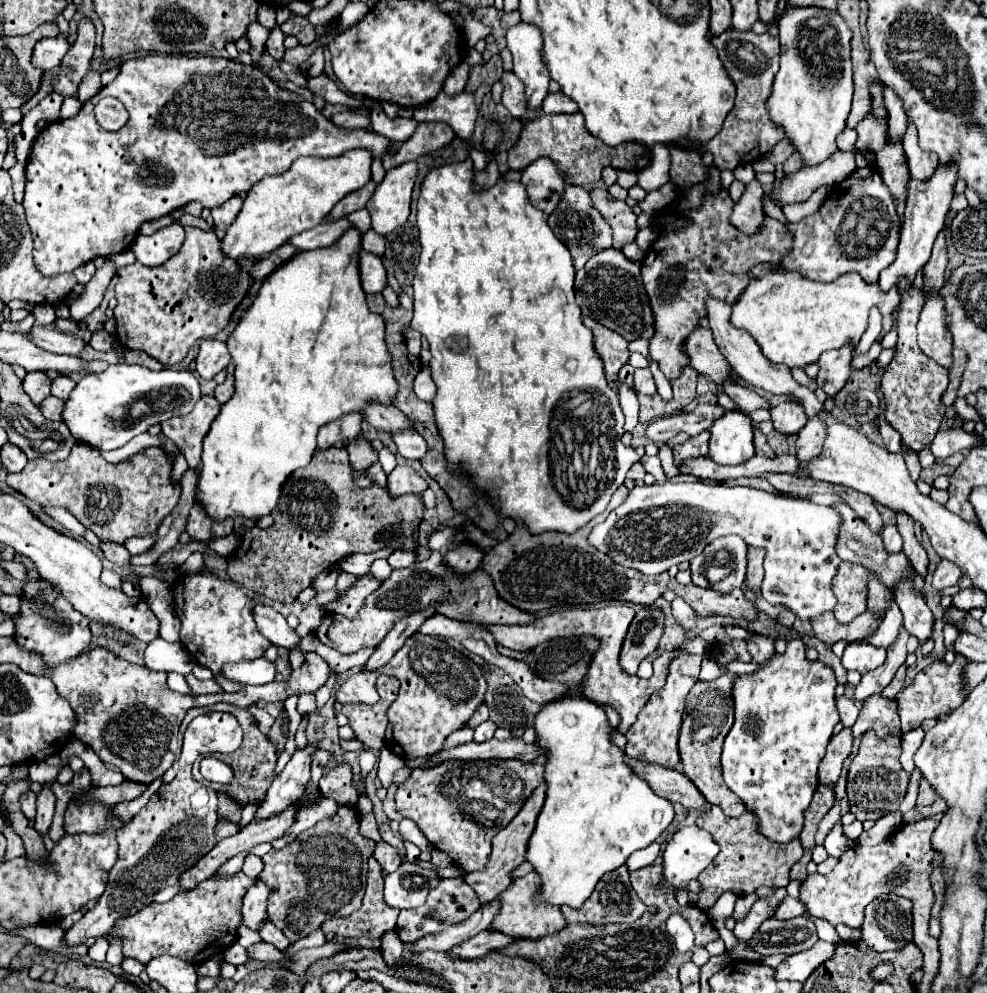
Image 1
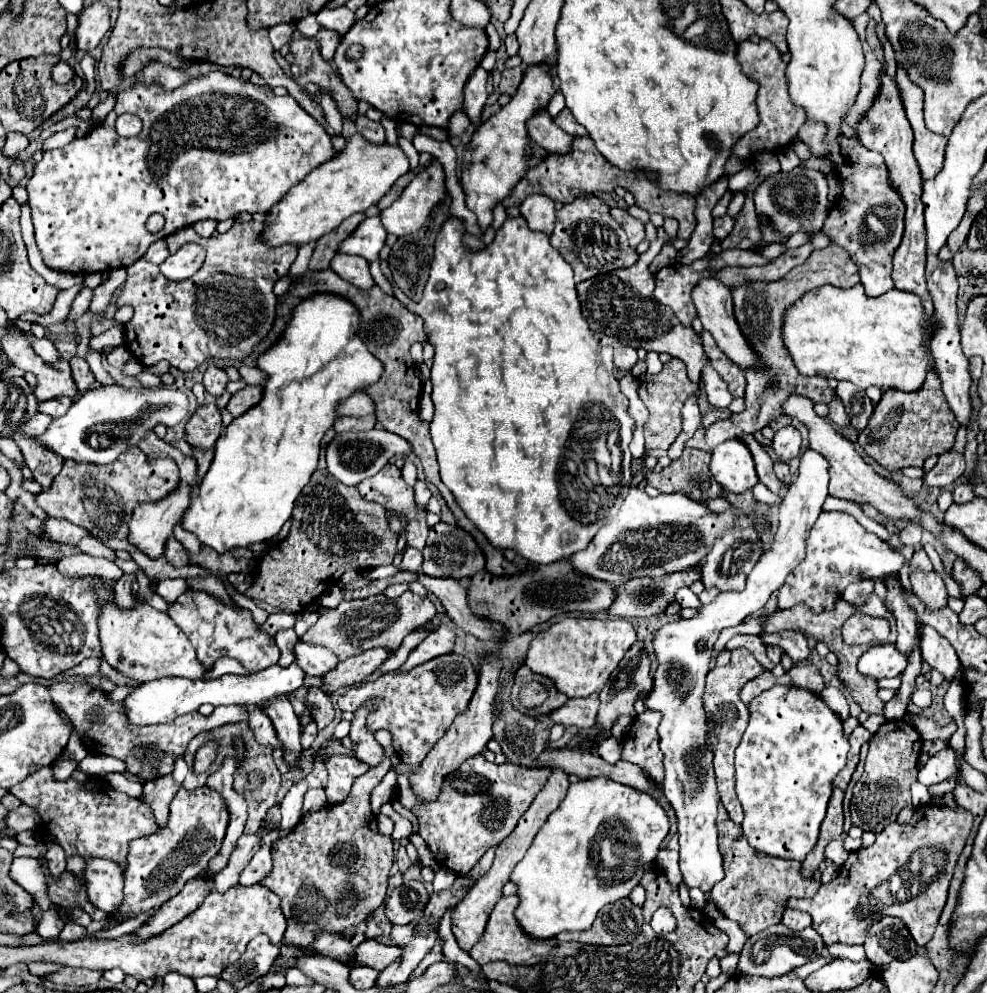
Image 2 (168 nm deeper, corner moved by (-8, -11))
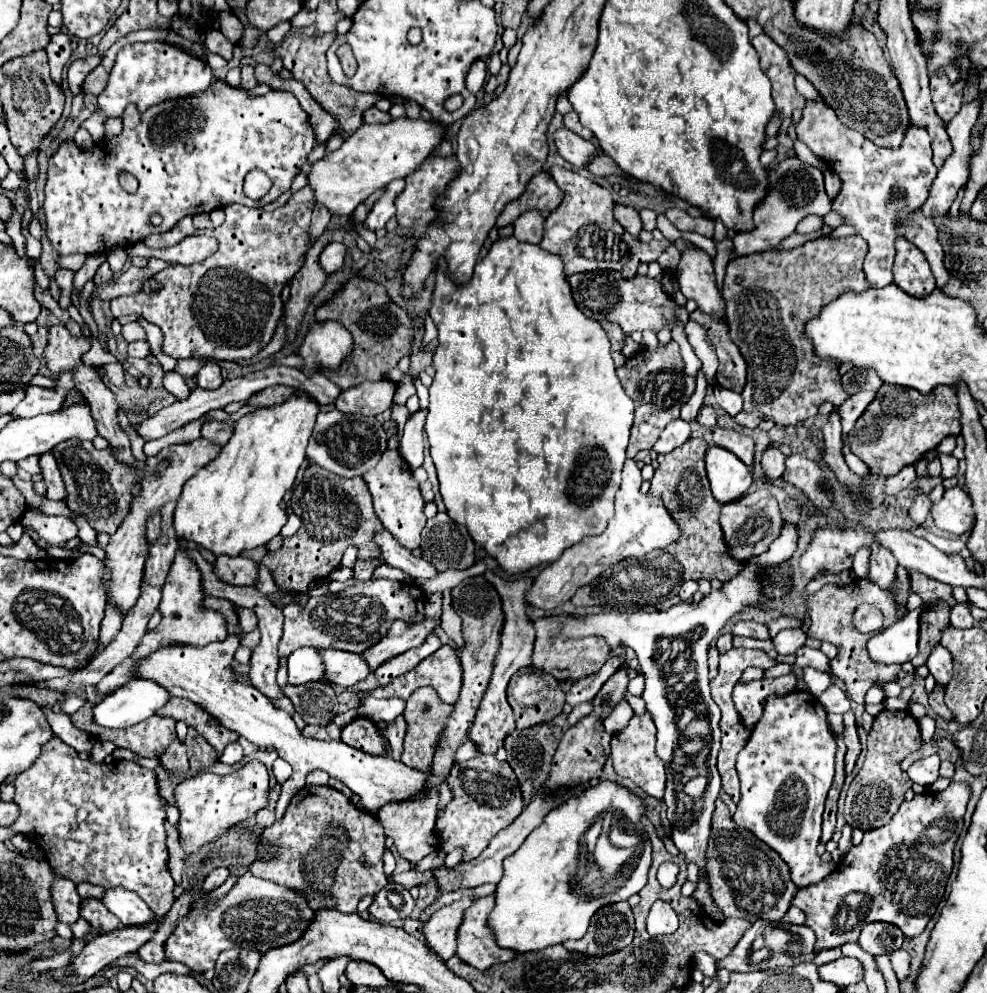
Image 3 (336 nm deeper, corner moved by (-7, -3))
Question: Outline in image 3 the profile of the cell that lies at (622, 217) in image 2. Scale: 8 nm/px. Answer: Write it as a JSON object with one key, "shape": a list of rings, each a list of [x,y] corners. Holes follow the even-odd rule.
{"shape":[[[616,205],[614,207],[614,217],[616,221],[632,235],[638,235],[642,231],[642,221],[640,221],[640,215],[634,207],[628,207],[628,205]]]}

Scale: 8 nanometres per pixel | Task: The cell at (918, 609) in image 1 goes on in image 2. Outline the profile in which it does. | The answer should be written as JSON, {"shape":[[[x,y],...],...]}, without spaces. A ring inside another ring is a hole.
{"shape":[[[929,625],[919,627],[919,651],[921,651],[921,657],[931,667],[935,667],[939,673],[943,673],[943,677],[947,677],[947,679],[955,677],[955,671],[959,669],[957,653],[953,651],[951,643]]]}

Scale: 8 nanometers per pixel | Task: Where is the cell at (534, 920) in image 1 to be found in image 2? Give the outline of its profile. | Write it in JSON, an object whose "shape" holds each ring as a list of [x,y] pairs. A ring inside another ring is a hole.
{"shape":[[[509,895],[509,897],[501,897],[499,903],[495,905],[485,935],[481,937],[479,943],[473,945],[473,949],[469,951],[469,955],[479,963],[485,965],[489,961],[507,961],[507,963],[519,963],[519,965],[531,965],[531,963],[539,963],[541,959],[545,959],[549,955],[549,951],[557,945],[557,939],[533,939],[529,935],[525,935],[525,931],[521,931],[521,925],[515,919],[515,909],[517,909],[517,895]]]}

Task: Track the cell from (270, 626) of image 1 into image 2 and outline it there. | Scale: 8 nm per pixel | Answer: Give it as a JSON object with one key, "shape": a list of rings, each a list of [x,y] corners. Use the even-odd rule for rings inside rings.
{"shape":[[[303,641],[295,643],[295,661],[307,675],[315,675],[315,677],[325,675],[329,669],[333,669],[339,663],[337,657],[325,647],[309,645]]]}

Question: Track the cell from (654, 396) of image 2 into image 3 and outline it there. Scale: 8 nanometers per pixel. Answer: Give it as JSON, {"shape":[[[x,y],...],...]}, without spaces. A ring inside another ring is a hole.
{"shape":[[[670,341],[666,345],[658,343],[656,349],[640,349],[634,357],[626,361],[626,365],[618,367],[618,377],[628,397],[636,405],[630,445],[626,449],[626,457],[634,459],[638,451],[652,449],[652,445],[658,441],[666,425],[680,417],[680,407],[692,397],[696,379],[684,373],[684,361],[682,361],[676,341]]]}

